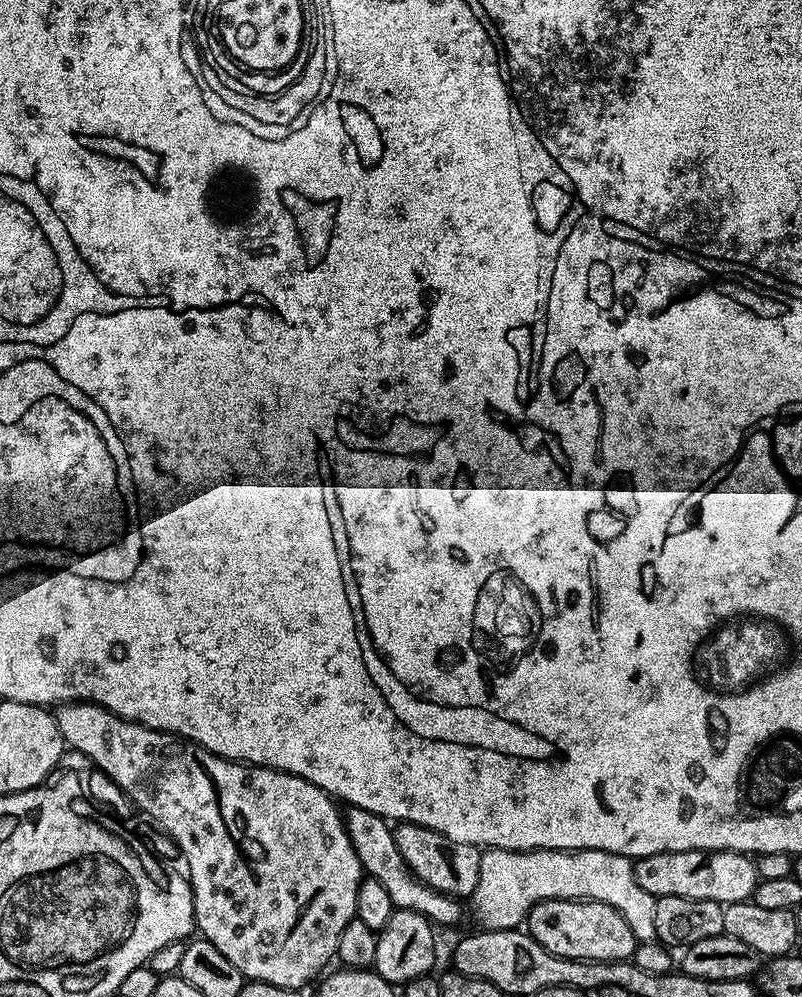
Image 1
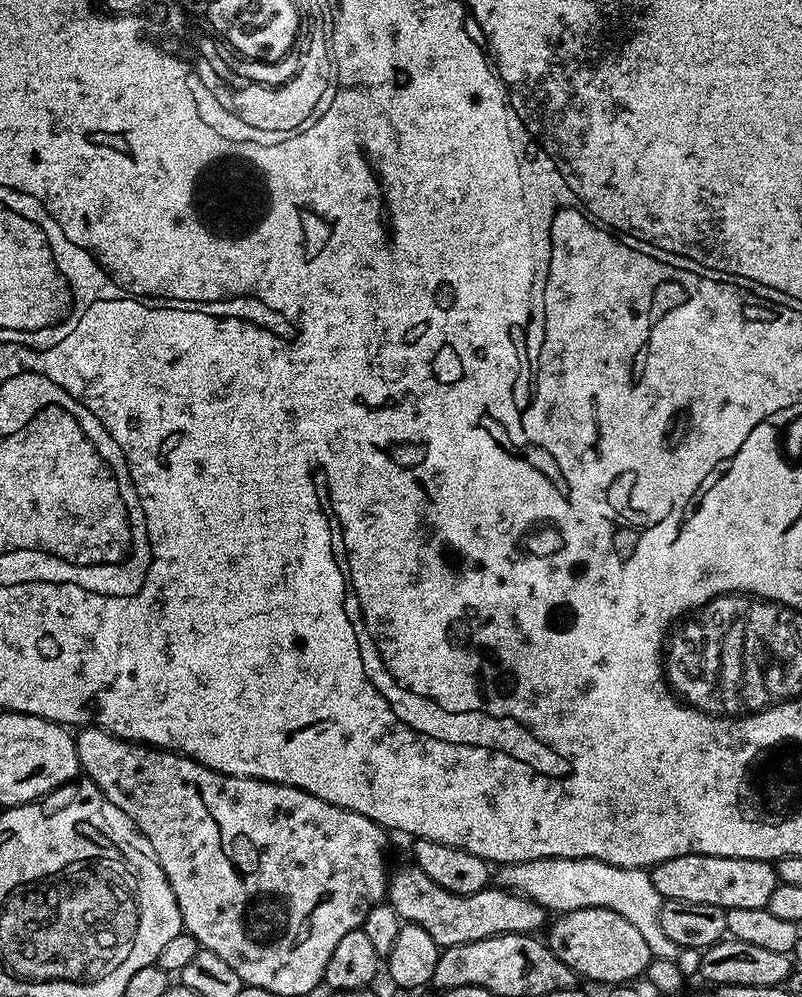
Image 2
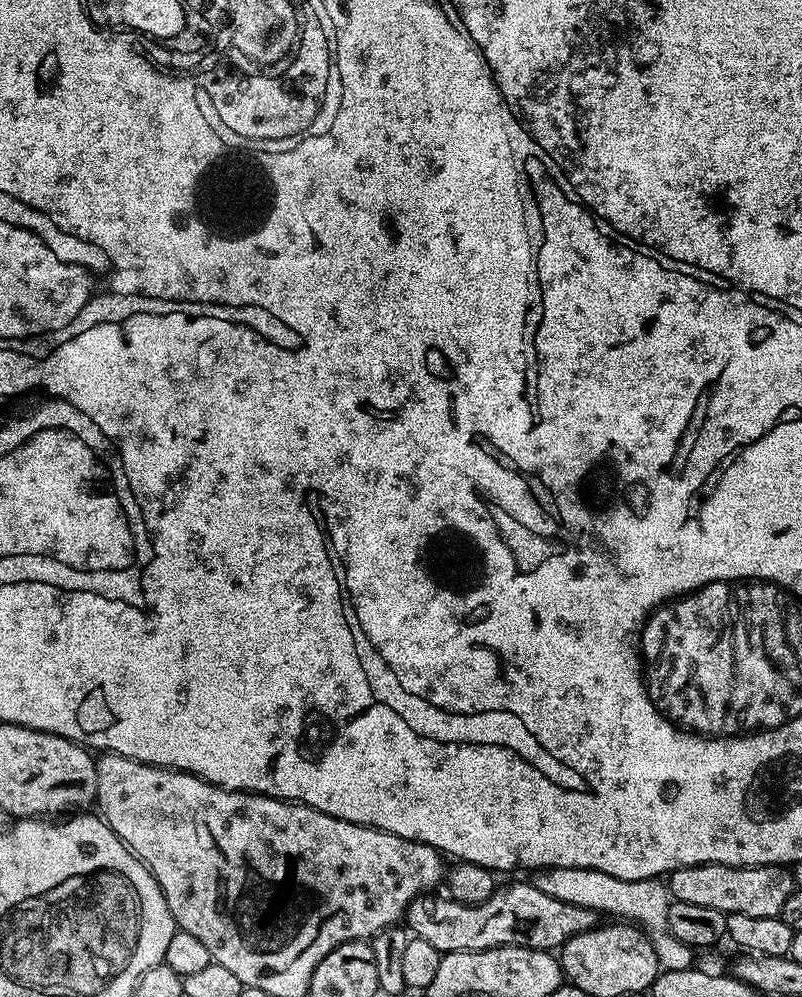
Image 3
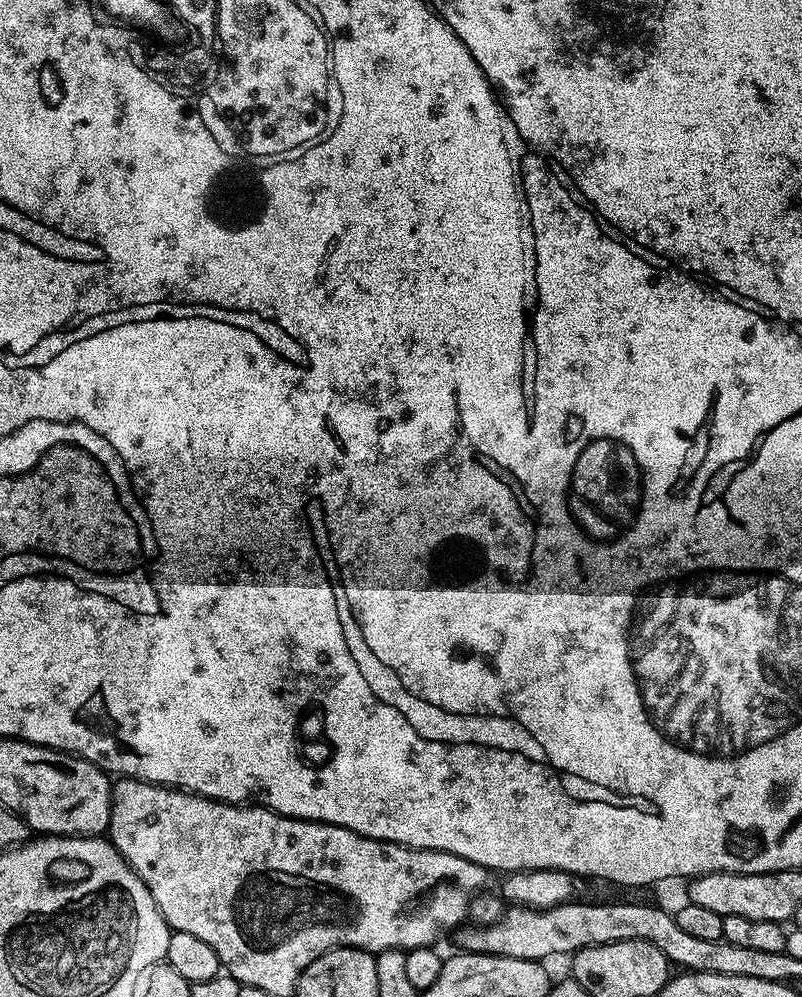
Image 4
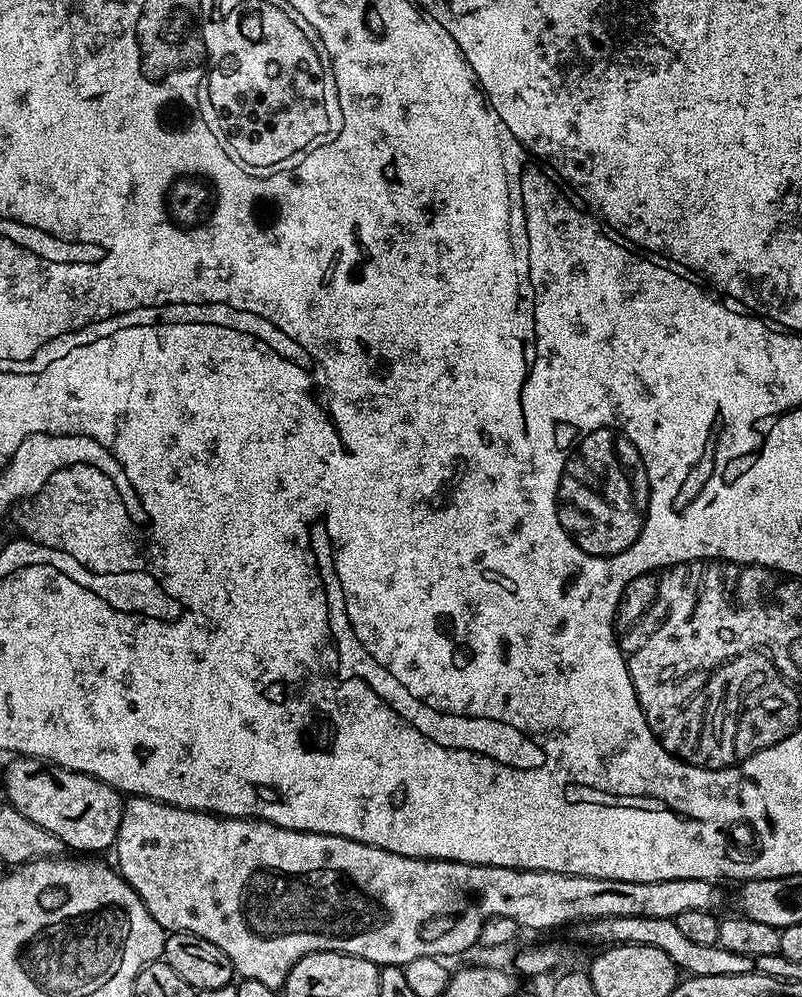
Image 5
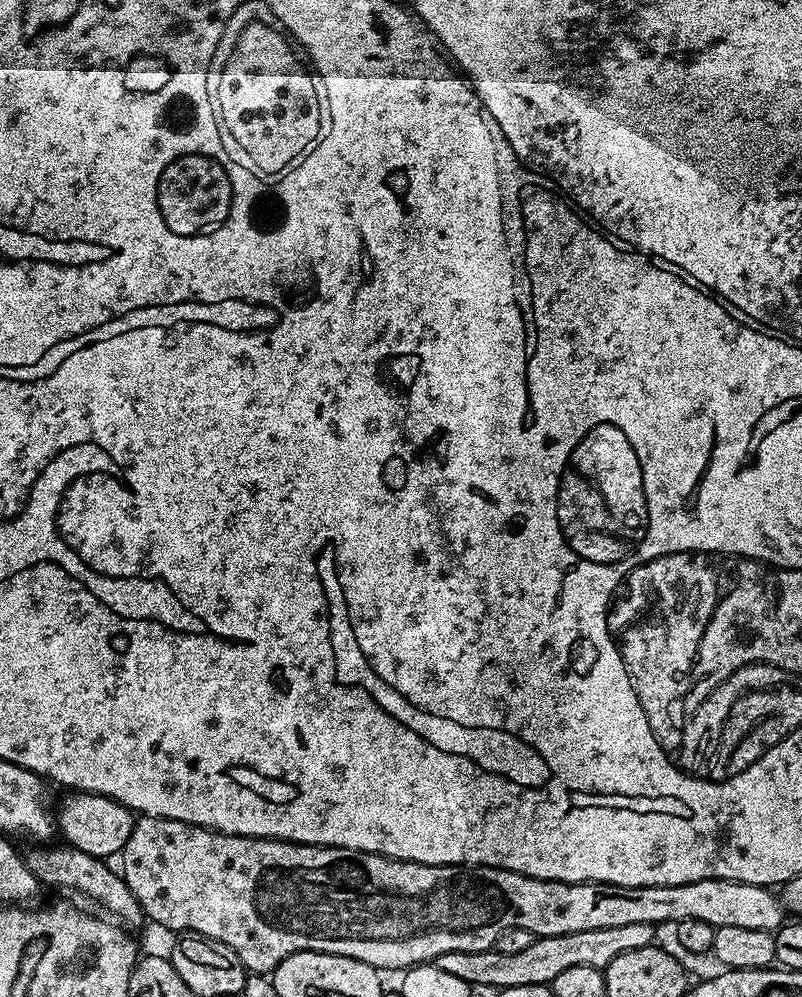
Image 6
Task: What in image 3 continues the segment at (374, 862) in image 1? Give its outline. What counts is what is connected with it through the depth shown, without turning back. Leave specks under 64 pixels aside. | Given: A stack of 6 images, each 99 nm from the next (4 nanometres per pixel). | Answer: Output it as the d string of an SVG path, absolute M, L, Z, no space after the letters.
M535 883L508 884L497 887L494 894L481 904L463 904L441 894L421 894L410 902L406 913L406 927L415 939L430 942L434 950L441 954L458 950L490 950L498 946L526 946L530 950L552 952L558 950L574 934L582 934L586 930L597 927L601 923L601 913L590 910L586 906L570 906L570 902L558 902L558 898L550 898L550 894L542 894Z

